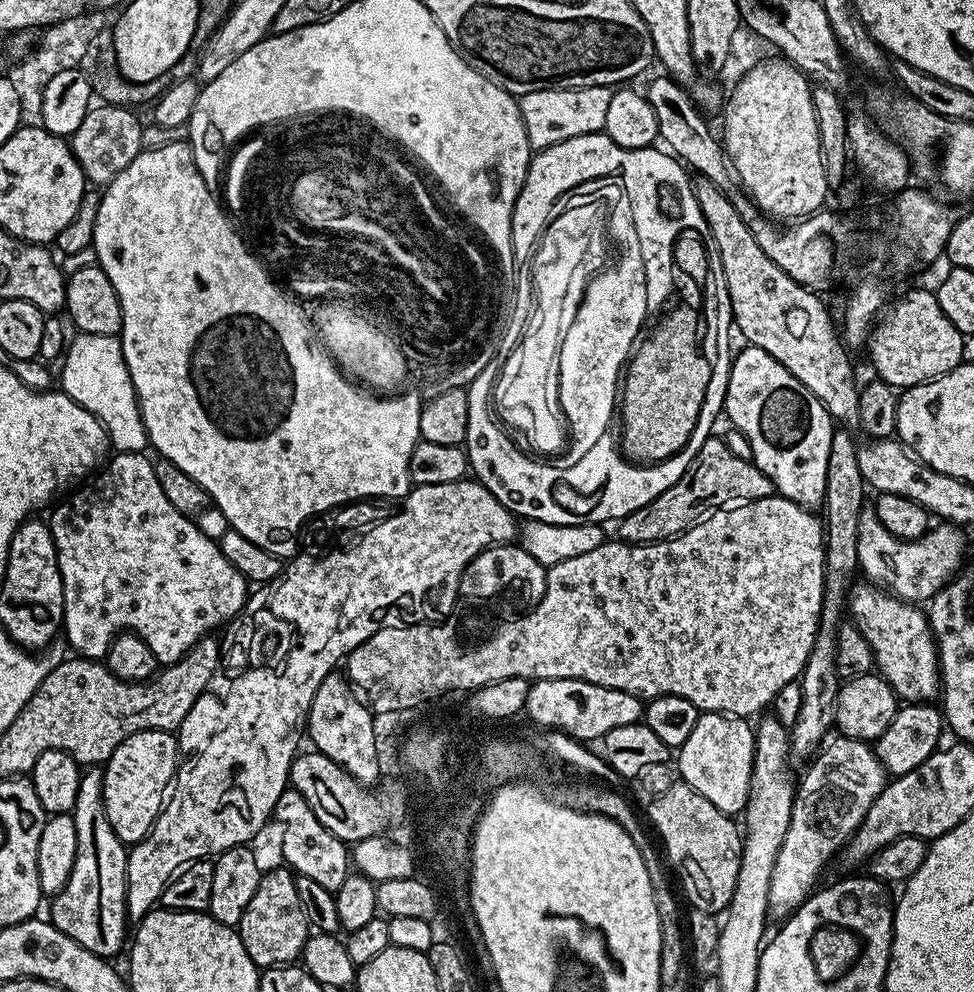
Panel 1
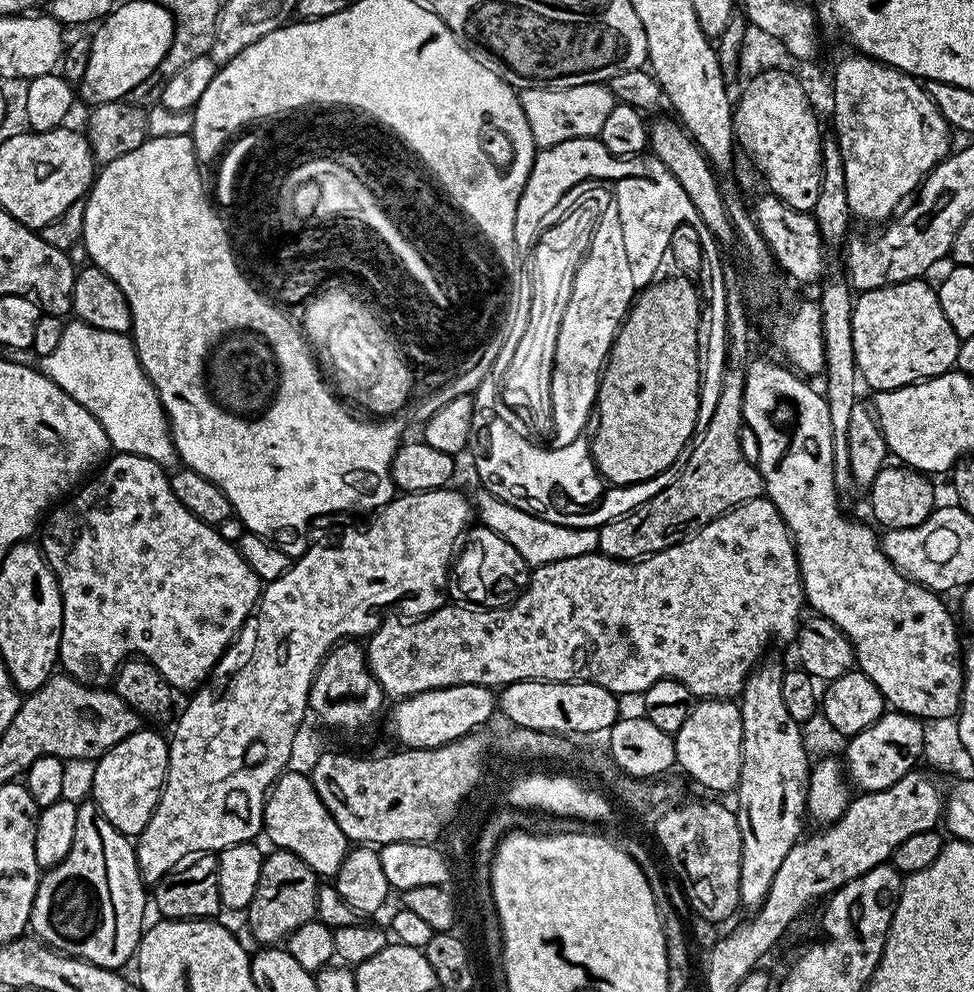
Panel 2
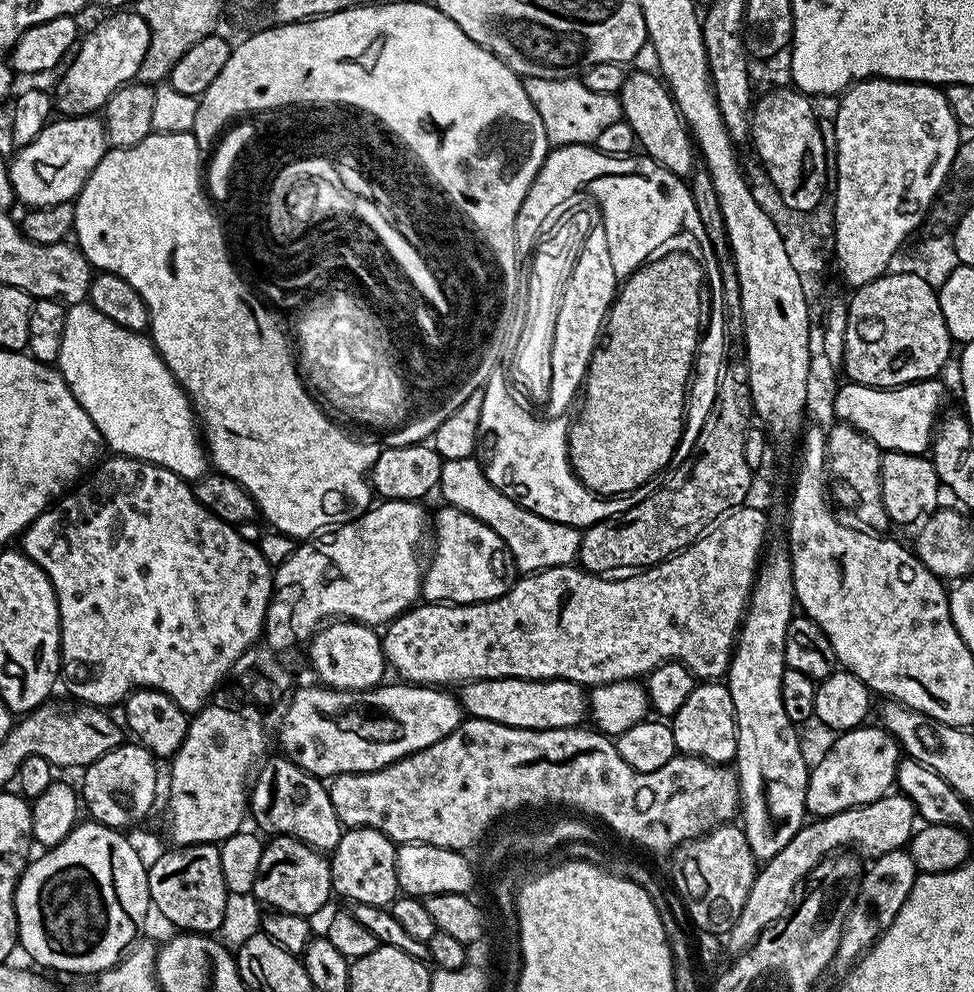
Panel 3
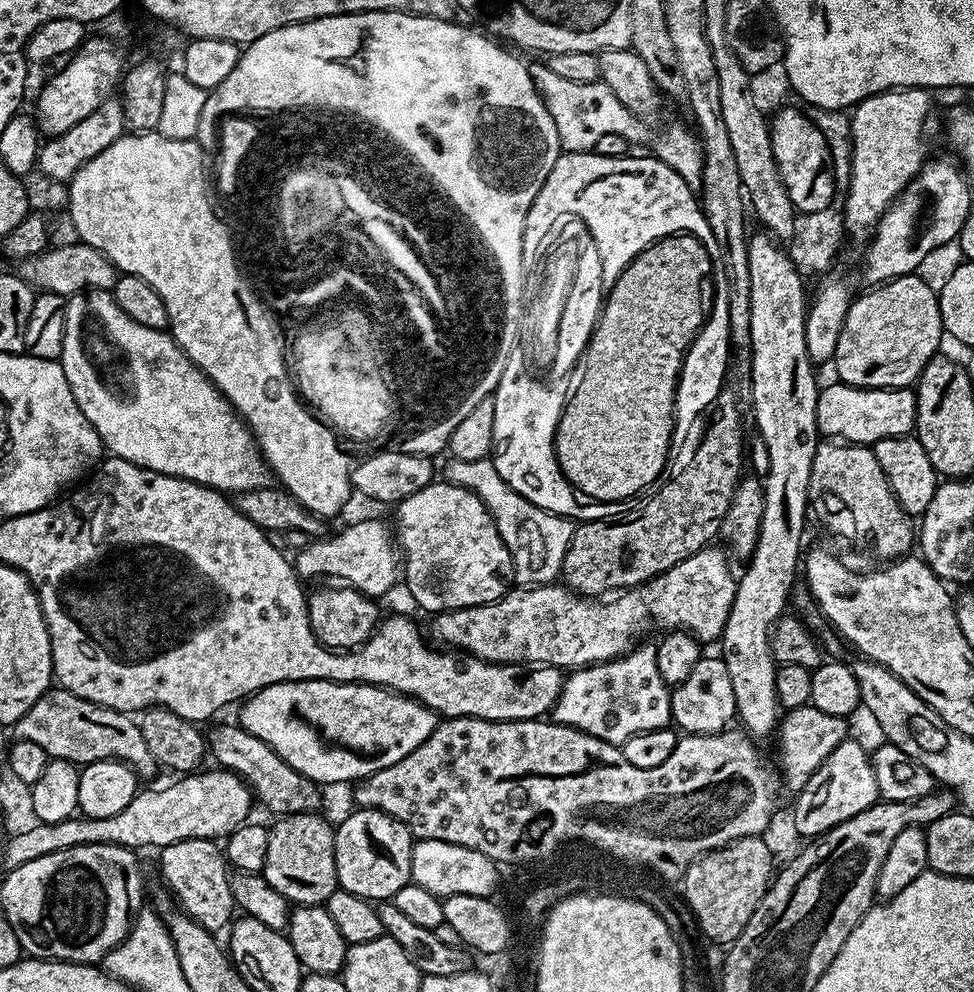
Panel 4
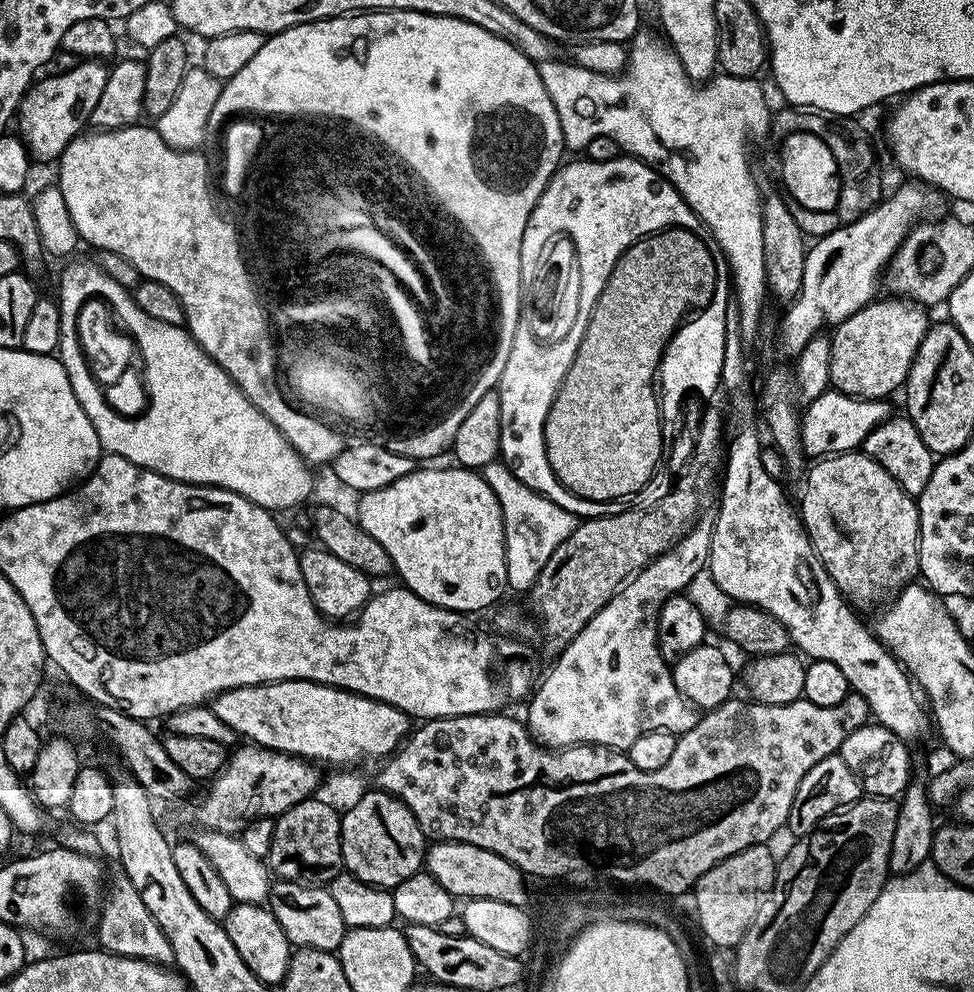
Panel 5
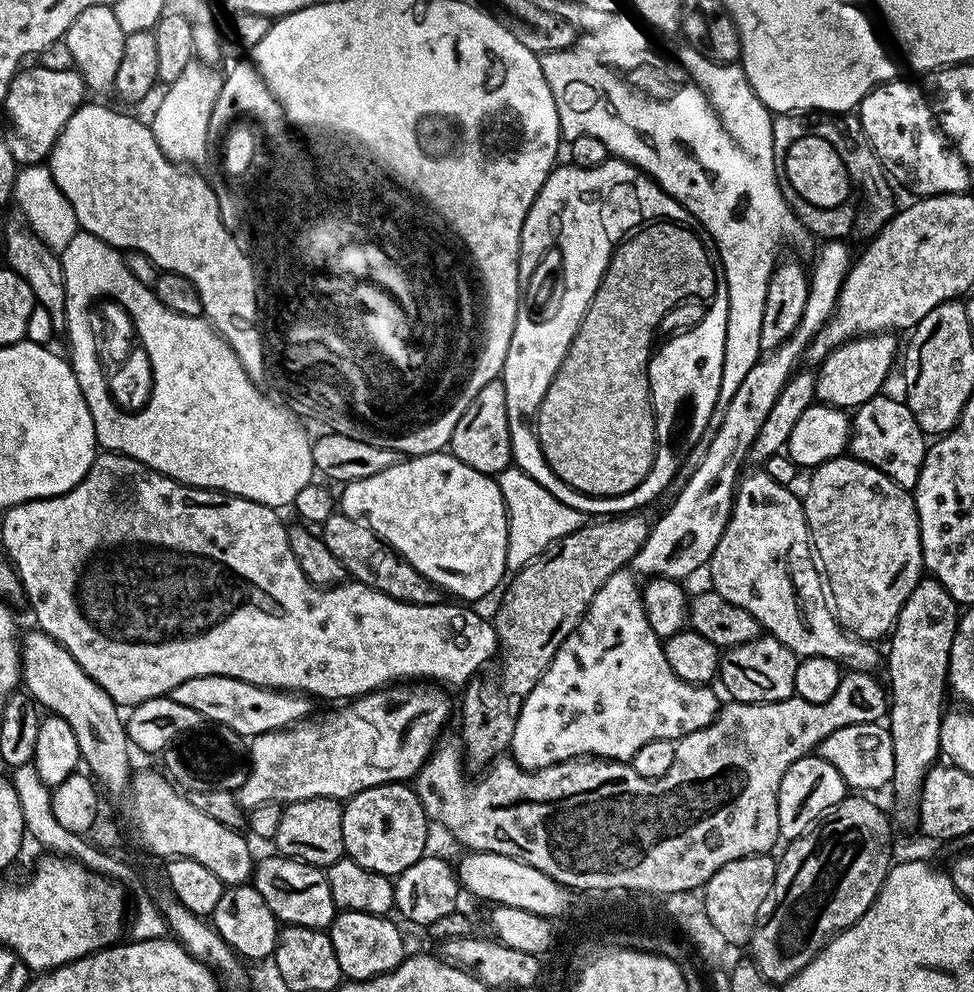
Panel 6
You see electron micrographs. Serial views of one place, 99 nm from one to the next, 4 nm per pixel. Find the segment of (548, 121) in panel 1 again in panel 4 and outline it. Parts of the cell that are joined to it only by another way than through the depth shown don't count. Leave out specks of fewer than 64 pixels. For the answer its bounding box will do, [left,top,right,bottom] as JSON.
[530,62,648,152]

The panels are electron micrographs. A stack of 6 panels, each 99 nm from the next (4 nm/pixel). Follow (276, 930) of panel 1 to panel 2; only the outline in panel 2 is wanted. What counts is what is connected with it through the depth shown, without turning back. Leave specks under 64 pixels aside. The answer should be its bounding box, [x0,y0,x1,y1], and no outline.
[248,850,318,946]

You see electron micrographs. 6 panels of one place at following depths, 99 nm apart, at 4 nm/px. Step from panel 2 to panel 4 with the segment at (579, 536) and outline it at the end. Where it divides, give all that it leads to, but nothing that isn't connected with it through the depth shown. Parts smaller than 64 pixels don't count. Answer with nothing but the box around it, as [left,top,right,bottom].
[443,459,566,586]

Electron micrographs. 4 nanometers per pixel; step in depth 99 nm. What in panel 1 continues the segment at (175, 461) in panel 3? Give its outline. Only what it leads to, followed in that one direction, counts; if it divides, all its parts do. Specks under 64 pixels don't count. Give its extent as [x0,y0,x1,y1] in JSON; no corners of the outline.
[58,332,149,453]

